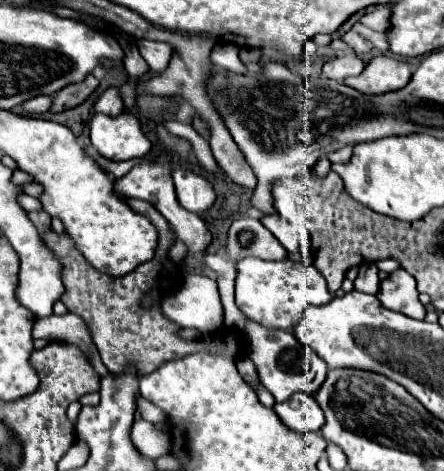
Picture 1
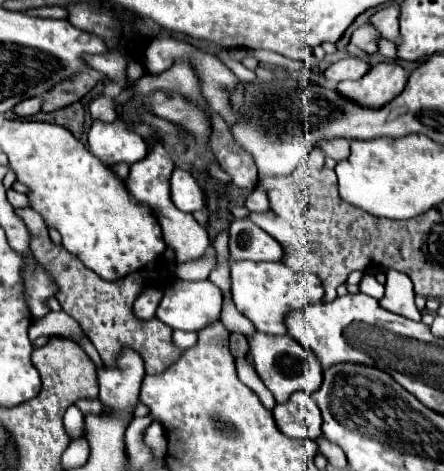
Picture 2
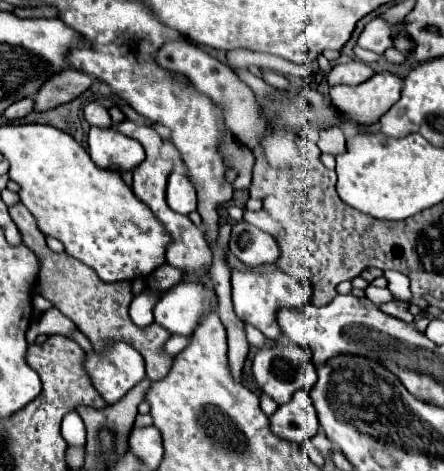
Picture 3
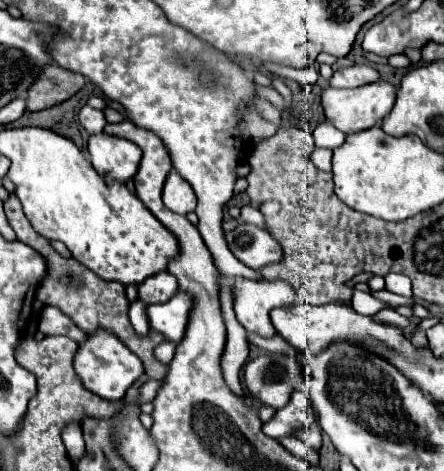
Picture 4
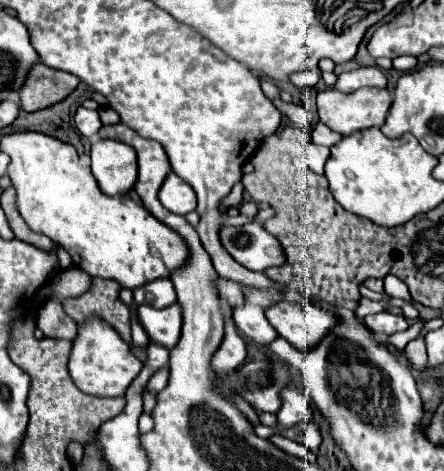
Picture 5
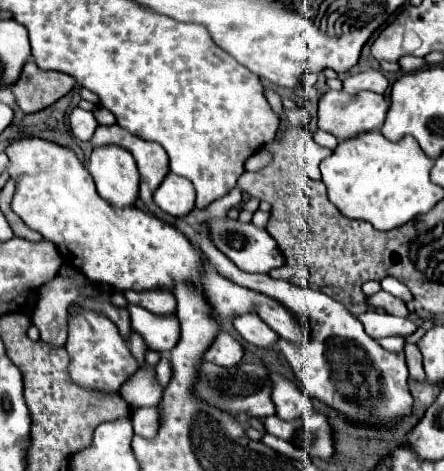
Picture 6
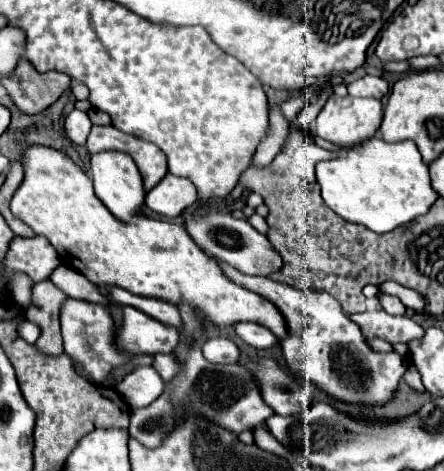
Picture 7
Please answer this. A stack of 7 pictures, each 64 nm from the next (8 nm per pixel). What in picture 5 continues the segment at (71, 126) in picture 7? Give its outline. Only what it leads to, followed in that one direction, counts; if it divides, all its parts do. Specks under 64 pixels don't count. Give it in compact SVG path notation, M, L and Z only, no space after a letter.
M78 108L76 110L76 116L74 116L74 122L76 122L76 128L82 136L86 138L96 138L102 122L98 118L98 112L96 110L86 110L86 108Z

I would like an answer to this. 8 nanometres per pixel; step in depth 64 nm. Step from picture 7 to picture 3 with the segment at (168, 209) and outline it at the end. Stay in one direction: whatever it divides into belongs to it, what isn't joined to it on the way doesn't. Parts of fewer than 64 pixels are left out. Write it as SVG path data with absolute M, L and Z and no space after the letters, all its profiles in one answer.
M180 172L170 174L168 188L166 188L166 202L174 212L180 214L190 214L196 210L196 192L188 176Z

